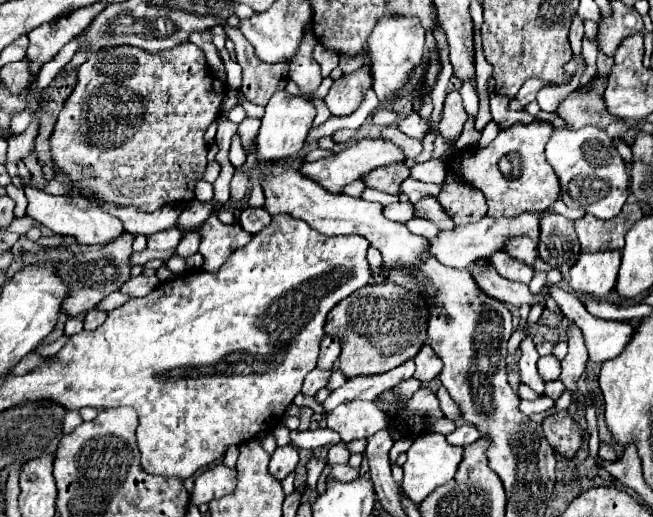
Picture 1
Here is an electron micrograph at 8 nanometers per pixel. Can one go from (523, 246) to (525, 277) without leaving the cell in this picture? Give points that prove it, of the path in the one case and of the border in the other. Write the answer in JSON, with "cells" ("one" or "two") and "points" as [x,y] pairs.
{"cells":"two","points":[[502,250],[503,253],[513,256],[513,259],[516,259],[519,263],[524,263],[527,267],[533,267]]}

